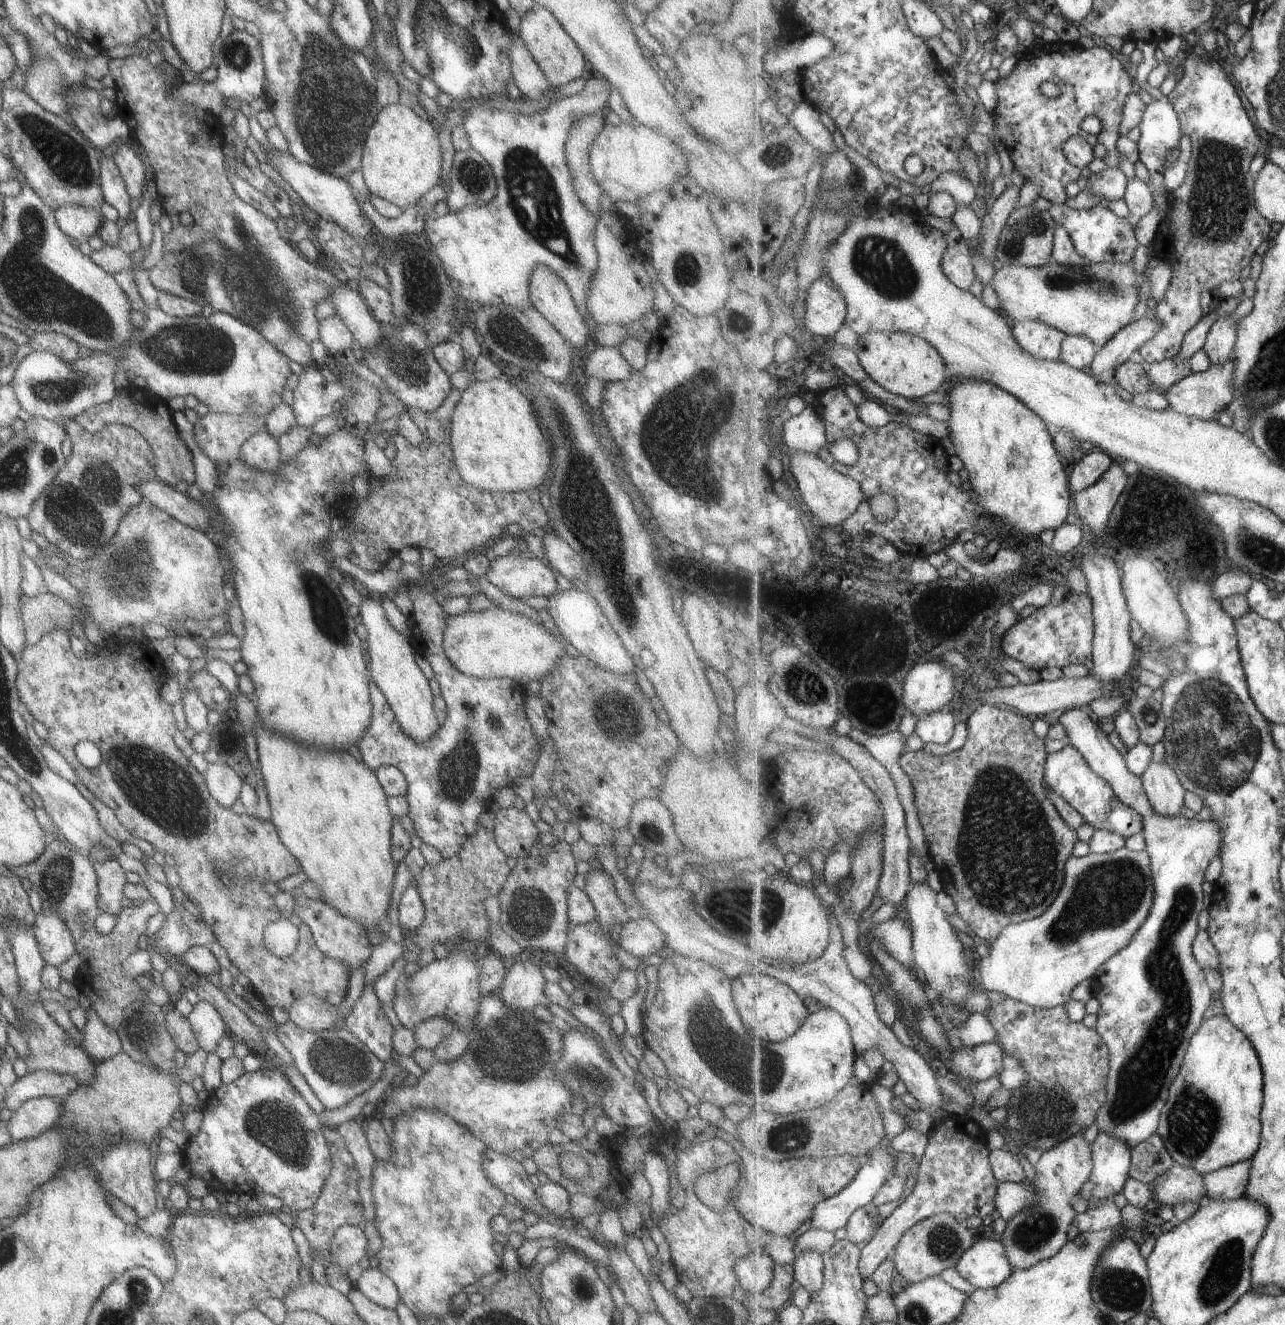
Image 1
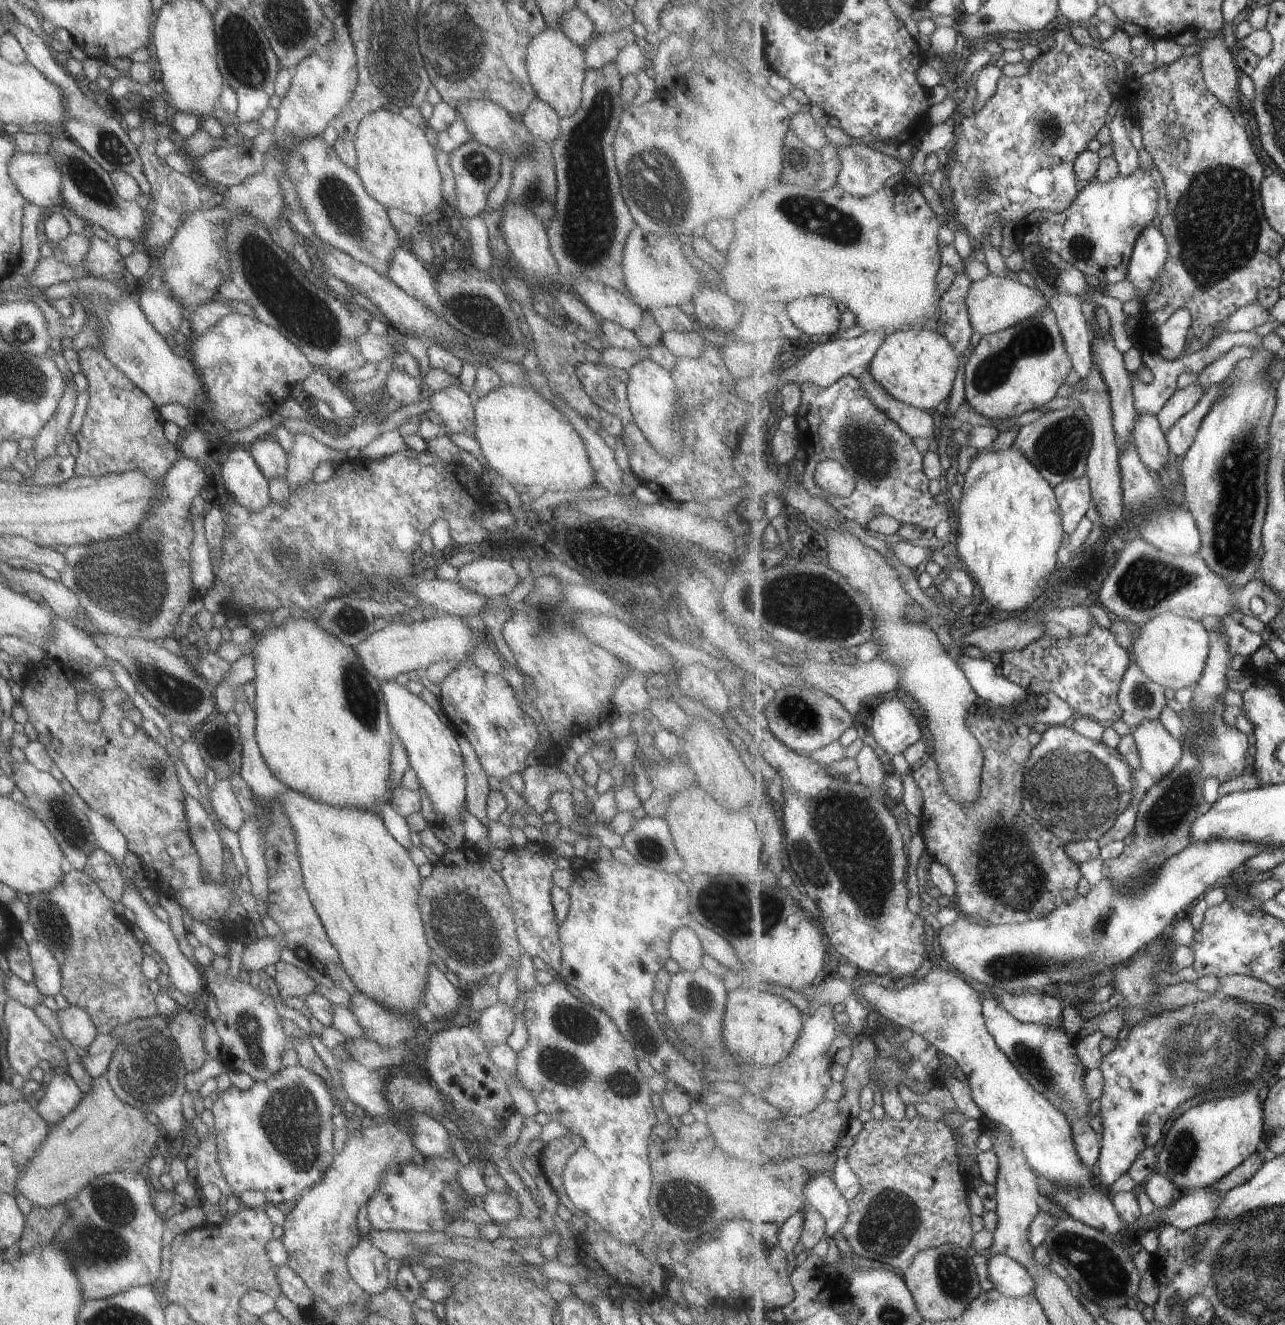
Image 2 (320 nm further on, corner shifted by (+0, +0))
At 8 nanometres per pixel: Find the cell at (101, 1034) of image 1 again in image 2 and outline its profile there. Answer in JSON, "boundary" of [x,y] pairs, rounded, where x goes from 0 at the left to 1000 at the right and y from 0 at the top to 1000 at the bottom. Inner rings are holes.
{"boundary":[[[54,758],[43,765],[47,782],[59,792],[68,791],[75,781],[69,766],[64,761]]]}

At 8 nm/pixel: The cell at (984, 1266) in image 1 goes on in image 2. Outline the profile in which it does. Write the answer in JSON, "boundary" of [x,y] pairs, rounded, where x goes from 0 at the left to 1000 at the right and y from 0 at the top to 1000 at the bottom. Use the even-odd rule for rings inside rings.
{"boundary":[[[779,946],[769,947],[770,960],[775,969],[774,974],[784,979],[805,977],[805,965],[797,954]]]}

